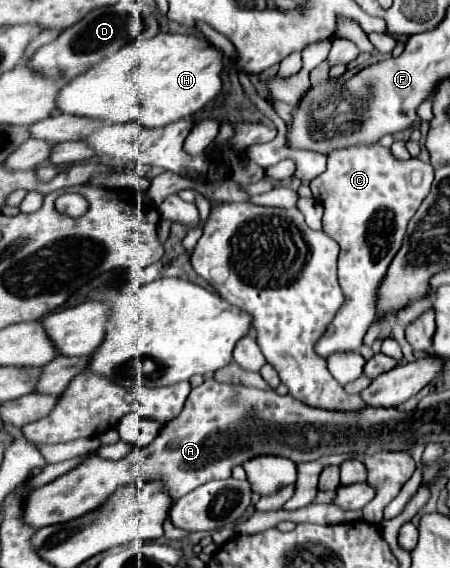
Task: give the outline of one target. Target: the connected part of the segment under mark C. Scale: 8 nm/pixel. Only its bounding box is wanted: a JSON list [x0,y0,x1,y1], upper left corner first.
[310,146,434,358]

